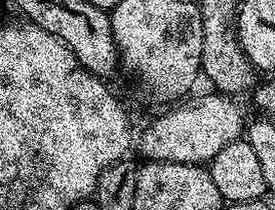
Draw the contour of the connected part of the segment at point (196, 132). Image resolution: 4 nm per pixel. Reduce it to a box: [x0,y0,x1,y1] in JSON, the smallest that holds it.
[137,93,245,164]

